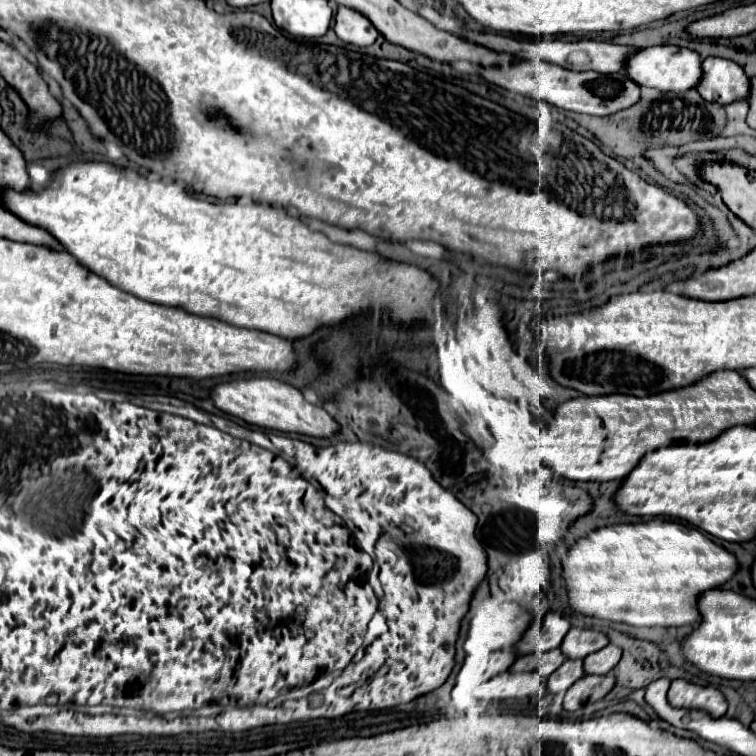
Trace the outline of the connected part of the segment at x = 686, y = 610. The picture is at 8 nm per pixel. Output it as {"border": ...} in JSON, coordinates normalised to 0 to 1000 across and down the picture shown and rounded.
{"border":[[[864,685],[864,688],[856,688],[856,690],[840,690],[840,693],[811,693],[811,696],[790,698],[784,704],[779,704],[774,712],[766,712],[750,728],[750,733],[745,738],[745,767],[747,767],[750,791],[755,796],[755,804],[766,812],[774,812],[774,815],[784,815],[784,817],[795,817],[795,820],[806,820],[806,823],[824,823],[824,825],[832,825],[832,828],[906,828],[906,825],[919,825],[922,817],[925,817],[925,812],[919,807],[919,791],[930,780],[948,778],[948,775],[959,772],[972,759],[972,754],[975,754],[975,741],[967,730],[948,722],[933,706],[927,706],[925,701],[919,701],[909,693],[874,688],[874,685]]]}

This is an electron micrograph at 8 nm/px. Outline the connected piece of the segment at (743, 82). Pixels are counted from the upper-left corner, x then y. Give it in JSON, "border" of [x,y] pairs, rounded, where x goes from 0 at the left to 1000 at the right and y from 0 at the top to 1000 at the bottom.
{"border":[[[933,77],[930,79],[930,103],[922,114],[925,124],[935,135],[967,138],[991,127],[993,106],[983,90],[962,77]]]}

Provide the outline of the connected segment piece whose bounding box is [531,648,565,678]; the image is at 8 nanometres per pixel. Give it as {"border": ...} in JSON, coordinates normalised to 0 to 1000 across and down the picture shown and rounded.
{"border":[[[739,857],[726,860],[721,865],[705,865],[705,870],[702,870],[702,876],[708,878],[705,886],[716,886],[718,897],[724,897],[729,889],[734,889],[745,878],[745,873],[747,873],[747,868],[745,868],[745,862]]]}

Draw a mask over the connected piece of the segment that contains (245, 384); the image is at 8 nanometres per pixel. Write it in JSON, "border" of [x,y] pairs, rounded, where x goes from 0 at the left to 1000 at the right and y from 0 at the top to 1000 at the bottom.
{"border":[[[351,497],[313,500],[311,505],[287,508],[284,513],[279,513],[276,524],[292,545],[313,550],[345,566],[358,566],[358,569],[372,569],[372,571],[396,571],[396,574],[409,574],[409,577],[438,577],[448,569],[446,558],[430,545],[430,540],[409,534],[390,511],[372,505],[366,500],[351,500]]]}

